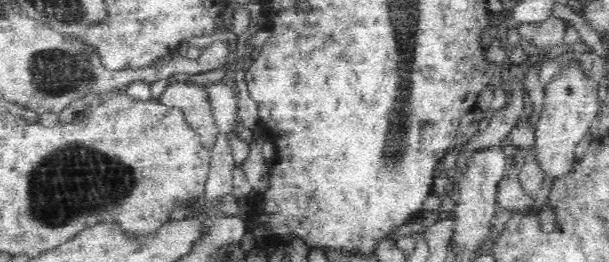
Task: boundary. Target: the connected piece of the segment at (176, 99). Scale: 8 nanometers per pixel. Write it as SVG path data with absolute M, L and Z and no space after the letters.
M179 80L167 86L158 100L164 105L180 108L191 128L200 136L203 145L210 150L220 130L212 117L211 105L205 91L200 85Z

